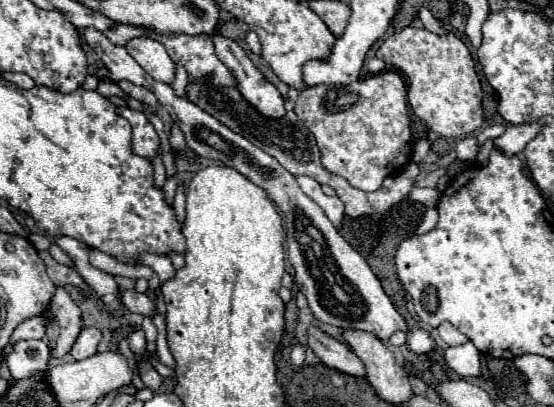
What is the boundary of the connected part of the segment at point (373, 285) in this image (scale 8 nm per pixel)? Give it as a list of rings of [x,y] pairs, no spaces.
[[[84,29],[82,35],[84,35],[86,43],[98,53],[98,57],[102,59],[102,63],[106,65],[106,69],[108,69],[108,73],[110,73],[110,79],[114,79],[114,81],[126,79],[126,81],[130,81],[130,83],[134,83],[134,85],[142,85],[142,87],[150,89],[150,91],[158,97],[158,103],[170,113],[172,121],[182,129],[184,139],[186,139],[186,145],[188,145],[194,153],[198,153],[198,155],[202,155],[202,157],[210,157],[210,159],[214,159],[214,161],[220,161],[220,163],[224,163],[224,165],[230,165],[230,167],[238,169],[242,175],[250,177],[250,181],[254,181],[256,185],[260,185],[262,189],[268,191],[270,199],[272,199],[272,201],[282,209],[282,213],[284,213],[286,235],[288,235],[288,239],[286,239],[286,243],[288,243],[288,259],[290,259],[290,263],[292,263],[292,267],[294,267],[294,279],[296,279],[296,283],[298,283],[298,289],[300,289],[300,291],[304,293],[304,297],[308,299],[308,307],[312,309],[312,313],[314,313],[314,317],[316,317],[318,321],[328,323],[328,325],[334,325],[334,327],[338,327],[338,329],[358,329],[358,331],[374,333],[374,335],[376,335],[378,339],[382,339],[382,341],[384,341],[384,339],[390,339],[390,335],[396,333],[396,331],[408,331],[408,325],[406,325],[404,317],[396,311],[396,307],[392,305],[392,301],[390,301],[388,295],[384,293],[384,289],[382,289],[378,277],[372,273],[372,269],[370,269],[370,265],[366,263],[366,259],[364,259],[358,251],[354,251],[354,249],[342,239],[342,235],[336,231],[336,227],[330,223],[330,219],[322,213],[322,209],[318,209],[318,205],[316,205],[314,201],[310,201],[310,197],[306,197],[306,195],[302,193],[302,189],[298,187],[296,177],[294,177],[292,173],[288,173],[274,157],[270,157],[268,153],[264,153],[262,149],[258,149],[256,145],[252,145],[248,139],[244,139],[242,135],[230,131],[230,129],[228,129],[226,125],[222,125],[216,117],[212,117],[210,113],[202,111],[198,105],[190,103],[186,97],[176,97],[176,93],[174,93],[174,89],[172,89],[170,85],[160,83],[160,81],[154,81],[154,79],[128,55],[128,51],[126,51],[124,47],[118,47],[118,45],[110,43],[110,41],[108,41],[106,37],[102,37],[102,33],[98,33],[96,29]]]

